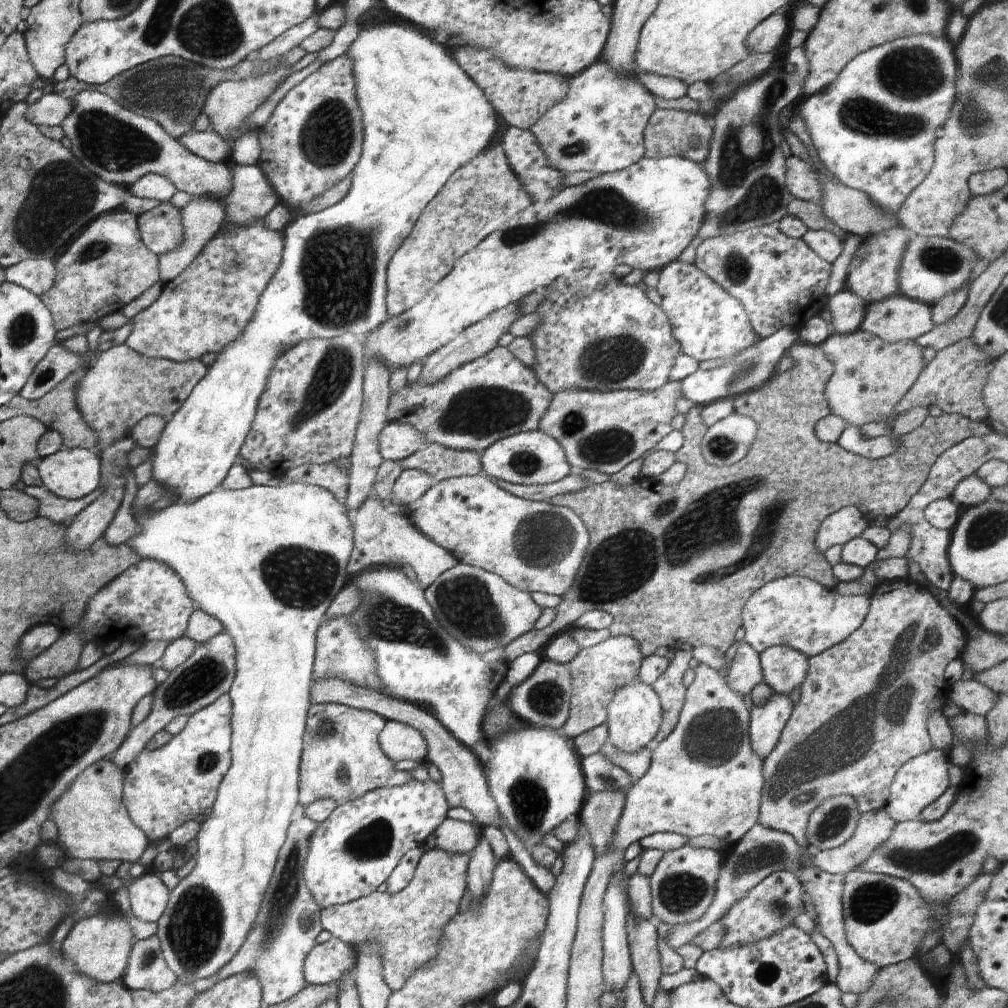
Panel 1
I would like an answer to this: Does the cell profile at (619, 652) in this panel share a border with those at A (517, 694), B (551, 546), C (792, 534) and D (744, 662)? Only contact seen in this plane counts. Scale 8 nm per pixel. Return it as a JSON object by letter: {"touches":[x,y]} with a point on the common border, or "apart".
{"A":{"touches":[571,694]},"B":"apart","C":{"touches":[633,639]},"D":"apart"}

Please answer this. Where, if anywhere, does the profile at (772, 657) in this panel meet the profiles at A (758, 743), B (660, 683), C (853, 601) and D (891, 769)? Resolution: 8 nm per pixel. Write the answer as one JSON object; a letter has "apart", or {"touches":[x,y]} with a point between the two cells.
{"A":{"touches":[781,694]},"B":"apart","C":{"touches":[786,646]},"D":{"touches":[807,670]}}

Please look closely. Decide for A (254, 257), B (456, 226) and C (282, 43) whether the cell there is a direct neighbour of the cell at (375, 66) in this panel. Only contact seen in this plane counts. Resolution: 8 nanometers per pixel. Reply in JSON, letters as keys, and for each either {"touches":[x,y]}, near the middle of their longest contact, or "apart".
{"A":{"touches":[259,295]},"B":{"touches":[414,224]},"C":"apart"}

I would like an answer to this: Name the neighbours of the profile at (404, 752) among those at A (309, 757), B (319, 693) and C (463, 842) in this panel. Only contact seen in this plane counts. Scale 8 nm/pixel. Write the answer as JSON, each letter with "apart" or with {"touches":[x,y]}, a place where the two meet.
{"A":{"touches":[380,747]},"B":{"touches":[416,730]},"C":"apart"}

